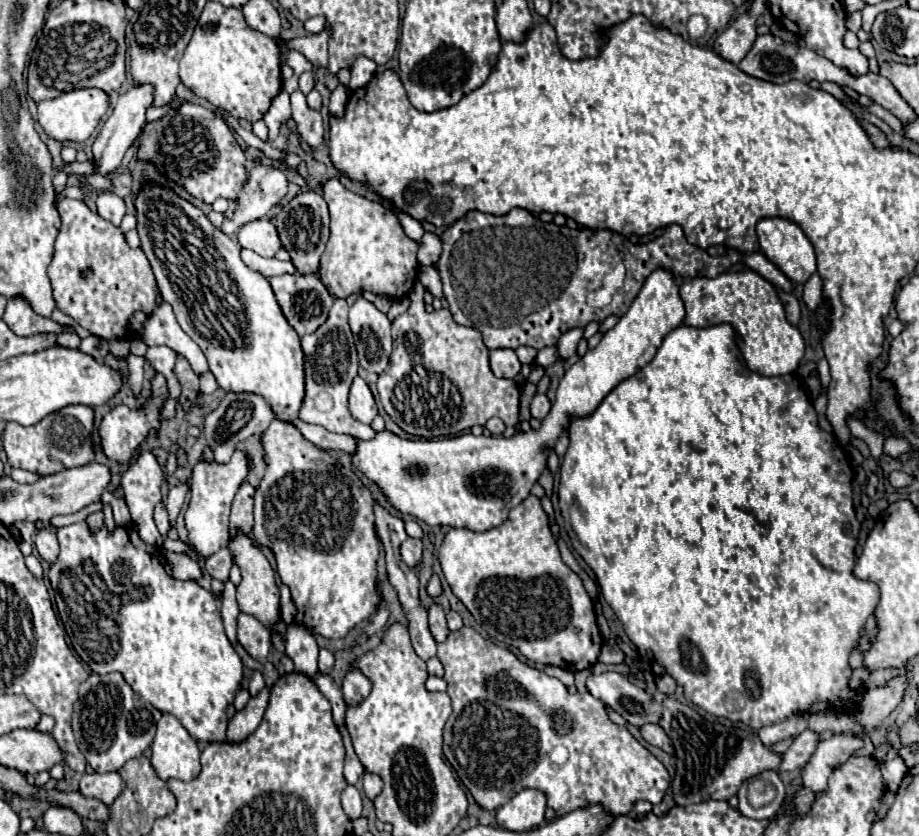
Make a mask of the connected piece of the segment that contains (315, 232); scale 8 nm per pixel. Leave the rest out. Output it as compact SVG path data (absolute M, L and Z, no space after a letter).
M312 190L294 196L288 202L288 206L284 206L280 210L274 226L276 226L278 236L282 240L282 248L288 250L290 260L296 266L296 270L300 274L316 272L320 254L324 252L324 246L326 246L328 236L330 236L330 232L328 232L328 206L326 206L324 198Z

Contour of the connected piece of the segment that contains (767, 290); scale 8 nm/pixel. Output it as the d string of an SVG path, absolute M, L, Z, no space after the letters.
M754 270L720 274L716 278L692 278L680 286L680 296L686 306L684 324L704 328L730 324L736 330L746 366L764 376L782 376L798 368L804 356L804 338L798 328L786 320L784 304L776 288Z

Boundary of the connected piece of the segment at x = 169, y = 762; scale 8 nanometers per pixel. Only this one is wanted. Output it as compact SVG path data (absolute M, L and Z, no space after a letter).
M164 714L158 722L152 742L152 766L162 780L194 780L202 770L196 740L172 714Z

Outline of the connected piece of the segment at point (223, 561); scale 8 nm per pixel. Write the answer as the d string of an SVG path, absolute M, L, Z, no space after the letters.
M228 548L218 550L216 554L212 554L212 556L204 562L204 570L206 570L212 578L218 578L220 582L228 582L230 568L232 568L232 556L228 554Z

